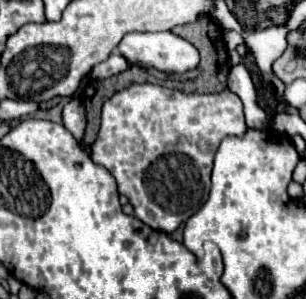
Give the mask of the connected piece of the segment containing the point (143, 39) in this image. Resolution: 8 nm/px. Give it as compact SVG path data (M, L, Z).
M130 32L118 44L130 64L154 66L162 72L186 72L200 64L198 50L172 32Z

